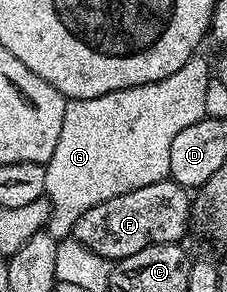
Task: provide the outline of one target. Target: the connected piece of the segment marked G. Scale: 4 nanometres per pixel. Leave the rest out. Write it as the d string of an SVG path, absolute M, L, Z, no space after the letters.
M192 55L183 69L171 73L171 77L163 81L119 89L103 97L66 102L63 129L59 133L55 153L51 153L48 163L44 164L45 195L52 206L52 215L47 224L51 238L58 241L70 238L75 221L79 221L79 217L87 213L91 205L99 205L99 201L111 201L111 197L119 197L123 193L143 189L143 185L155 185L155 181L169 178L171 141L175 141L175 133L206 118L205 106L211 76L209 63L203 55Z

